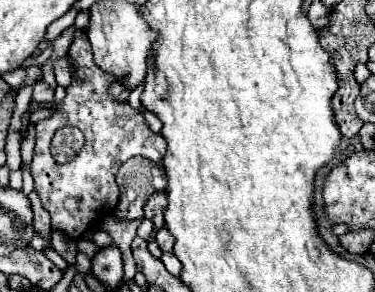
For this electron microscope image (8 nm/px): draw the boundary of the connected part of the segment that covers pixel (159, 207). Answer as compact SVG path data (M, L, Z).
M164 192L154 194L154 196L148 200L148 204L144 206L144 216L146 216L148 220L152 220L154 232L158 232L158 230L164 226L164 216L162 216L164 210L166 210L166 194L164 194Z

